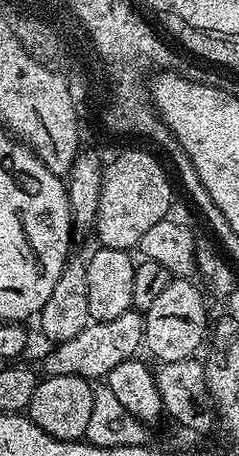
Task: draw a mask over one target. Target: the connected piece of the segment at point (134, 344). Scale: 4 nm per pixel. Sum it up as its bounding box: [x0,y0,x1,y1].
[44,311,144,379]

